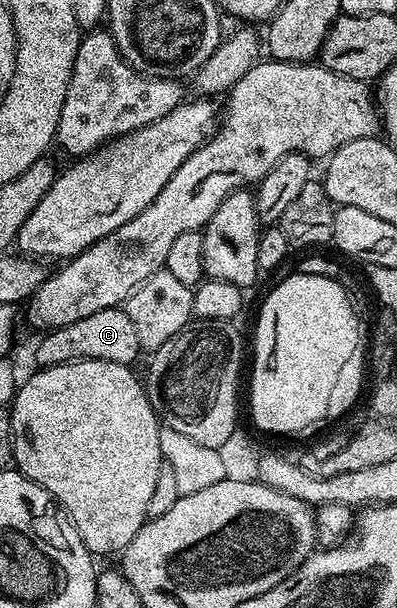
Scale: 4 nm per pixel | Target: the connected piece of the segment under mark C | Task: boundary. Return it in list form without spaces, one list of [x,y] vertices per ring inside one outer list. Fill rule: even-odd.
[[[119,306],[105,308],[101,312],[93,312],[93,316],[85,316],[68,326],[44,333],[35,350],[35,358],[40,367],[56,366],[66,362],[80,362],[82,358],[93,360],[109,360],[113,364],[131,366],[141,355],[136,325],[130,320],[126,311]]]

